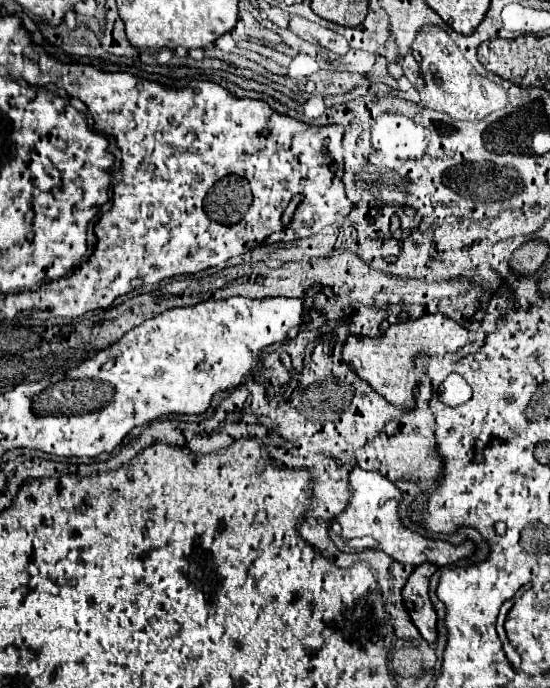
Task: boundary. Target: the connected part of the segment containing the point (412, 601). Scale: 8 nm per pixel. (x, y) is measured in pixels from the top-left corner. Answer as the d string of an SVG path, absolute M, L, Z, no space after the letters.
M424 562L414 568L414 572L410 574L408 582L402 588L406 612L410 614L414 626L420 630L426 642L436 640L436 612L428 598L428 580L434 572L436 572L436 566Z

